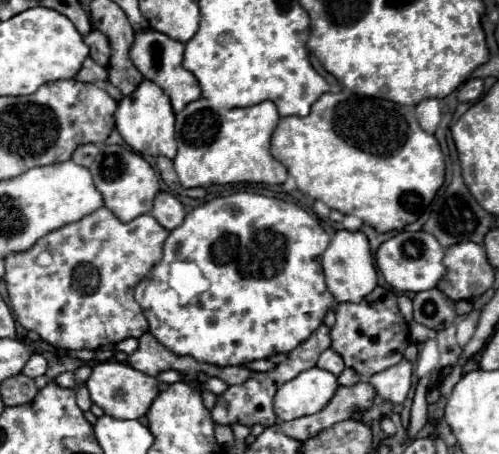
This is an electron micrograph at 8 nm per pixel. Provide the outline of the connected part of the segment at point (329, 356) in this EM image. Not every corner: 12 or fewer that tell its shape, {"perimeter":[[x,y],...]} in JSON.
{"perimeter":[[333,349],[321,353],[317,367],[333,375],[345,369]]}

